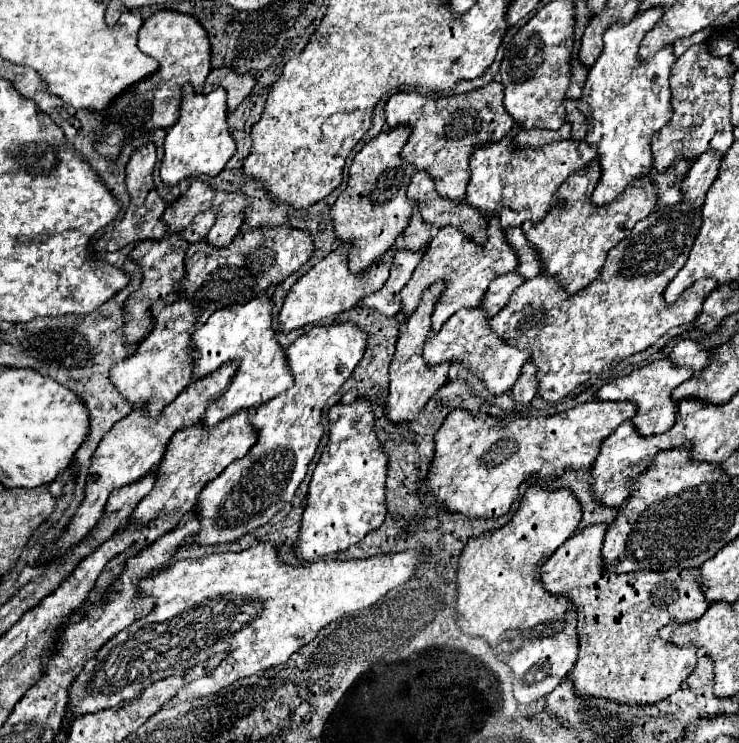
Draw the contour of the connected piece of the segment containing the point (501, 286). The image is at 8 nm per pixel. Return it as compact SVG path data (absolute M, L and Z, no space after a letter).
M516 271L494 279L494 283L490 285L490 291L486 291L486 299L482 301L484 311L488 311L494 317L510 301L510 295L514 293L514 289L520 287L524 281L526 279L522 275L518 275Z

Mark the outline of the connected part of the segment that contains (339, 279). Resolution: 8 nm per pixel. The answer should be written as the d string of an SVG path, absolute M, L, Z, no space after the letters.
M350 243L338 245L338 249L334 249L328 257L324 257L320 263L316 263L306 275L302 275L294 283L294 287L290 289L290 293L284 301L284 307L280 311L280 327L284 333L298 329L298 327L304 327L308 323L324 321L326 317L334 317L334 315L354 307L368 293L382 289L382 285L386 283L386 279L390 275L390 267L392 267L392 261L394 261L398 247L396 245L390 247L380 259L376 259L376 263L372 263L368 269L364 269L360 273L350 273L348 249L350 249Z

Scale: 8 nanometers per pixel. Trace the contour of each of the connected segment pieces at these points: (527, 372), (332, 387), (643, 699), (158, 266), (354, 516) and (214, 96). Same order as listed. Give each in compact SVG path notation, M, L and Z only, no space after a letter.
M528 361L524 367L522 367L522 373L516 381L516 385L510 389L510 395L516 403L520 403L520 397L522 397L522 405L528 405L536 391L538 391L538 379L536 379L536 367L534 367L534 361Z
M332 323L312 327L286 349L296 383L286 393L254 411L252 425L258 429L256 445L244 459L230 463L200 493L194 511L202 523L200 533L194 537L198 545L236 541L266 525L286 503L290 503L324 435L322 407L364 357L366 343L368 333L356 327L356 323Z
M598 523L576 531L542 567L542 583L546 591L554 595L566 595L572 599L578 611L578 639L580 653L576 667L572 671L574 689L582 697L606 697L620 703L658 703L678 691L682 681L692 673L698 657L696 647L678 647L660 639L658 631L674 619L690 621L704 615L710 607L700 585L700 569L680 569L670 571L632 571L632 573L612 573L602 563L602 541L608 525Z
M206 211L206 213L200 213L184 231L180 233L174 233L166 239L162 239L162 243L154 243L148 251L146 251L146 245L140 243L138 251L132 253L130 257L134 261L140 263L142 267L142 273L144 273L144 281L142 285L130 295L130 299L126 301L126 339L130 343L134 341L142 341L152 329L154 329L154 317L150 315L150 307L158 301L158 299L166 299L170 295L176 293L176 283L180 283L184 277L186 277L186 269L184 269L184 257L186 257L186 251L190 247L190 243L194 241L200 241L210 229L212 225L216 223L216 213L214 211Z
M356 397L354 403L336 403L330 407L330 439L324 447L320 461L314 469L310 491L308 491L308 503L302 517L302 529L300 529L300 541L294 547L294 553L298 559L304 561L318 561L322 557L346 551L348 547L356 545L366 537L366 533L374 531L382 525L386 519L386 477L388 477L388 455L382 451L382 445L374 431L374 413L370 407L368 397Z
M190 83L182 89L182 107L180 117L174 127L168 129L166 141L164 141L164 159L160 167L160 177L166 185L176 185L180 179L186 179L190 175L208 175L216 177L228 159L236 151L236 143L232 139L232 133L228 129L228 107L226 107L226 89L216 87L210 93L196 93Z

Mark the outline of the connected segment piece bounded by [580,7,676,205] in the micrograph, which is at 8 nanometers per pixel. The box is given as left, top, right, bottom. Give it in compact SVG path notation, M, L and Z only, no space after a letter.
M664 7L636 13L630 23L614 23L604 35L604 49L590 69L588 81L580 97L580 111L590 113L590 129L586 141L600 151L602 177L594 189L592 201L606 205L616 199L630 183L644 177L652 169L652 137L672 117L670 111L670 75L676 63L674 47L662 47L650 61L638 57L644 35L664 15Z

